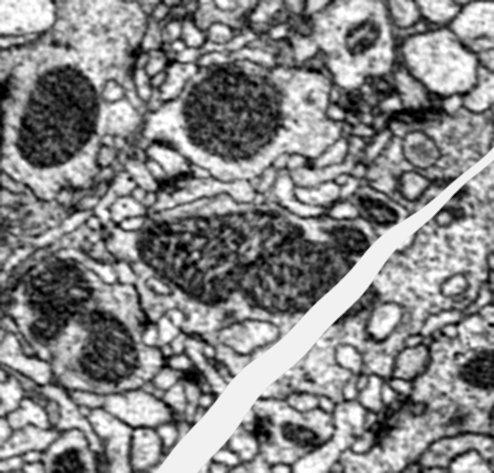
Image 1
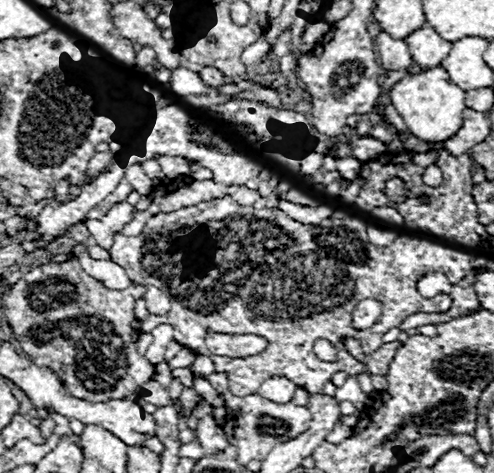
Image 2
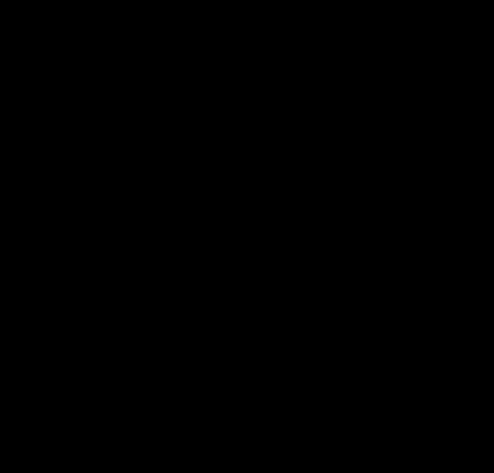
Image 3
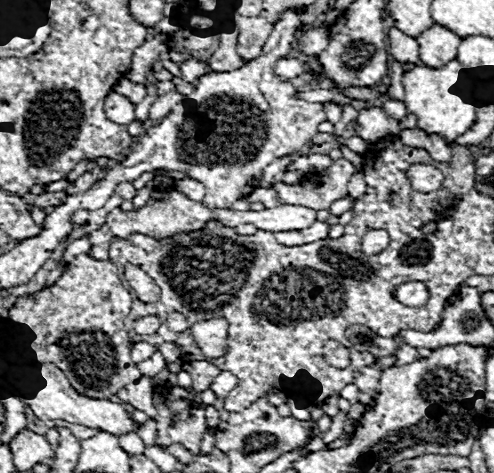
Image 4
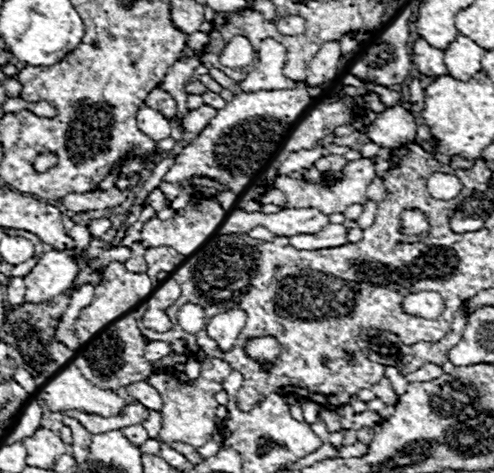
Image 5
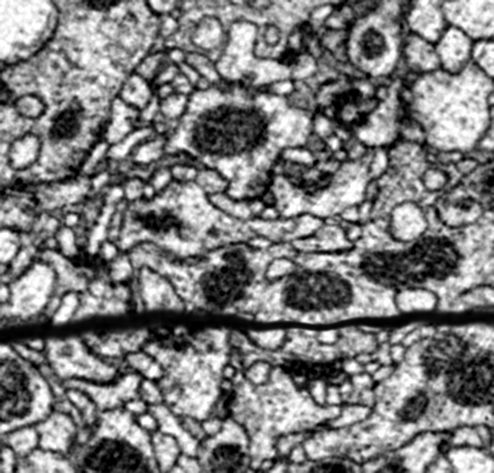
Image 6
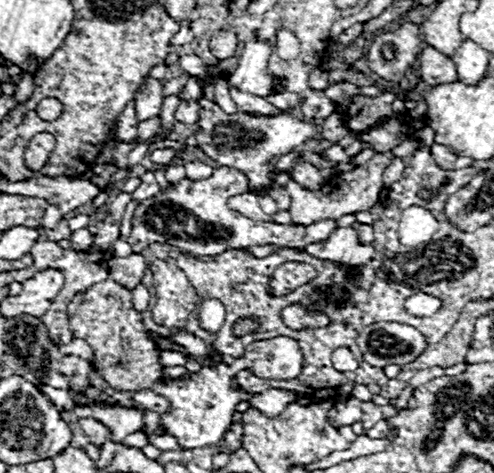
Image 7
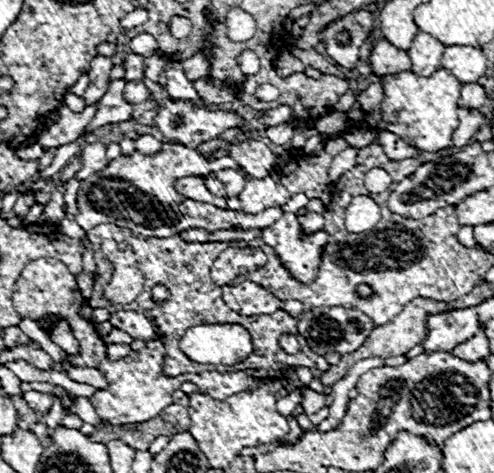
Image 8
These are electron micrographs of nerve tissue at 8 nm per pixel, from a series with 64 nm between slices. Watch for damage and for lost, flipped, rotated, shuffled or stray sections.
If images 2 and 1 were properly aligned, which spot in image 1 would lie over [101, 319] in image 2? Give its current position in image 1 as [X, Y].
[107, 312]

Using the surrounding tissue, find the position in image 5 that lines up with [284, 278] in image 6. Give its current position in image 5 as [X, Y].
[283, 280]

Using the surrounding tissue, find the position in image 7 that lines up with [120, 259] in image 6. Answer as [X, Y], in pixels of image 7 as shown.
[132, 255]

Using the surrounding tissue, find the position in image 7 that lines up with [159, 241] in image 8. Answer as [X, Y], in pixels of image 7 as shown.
[212, 261]

